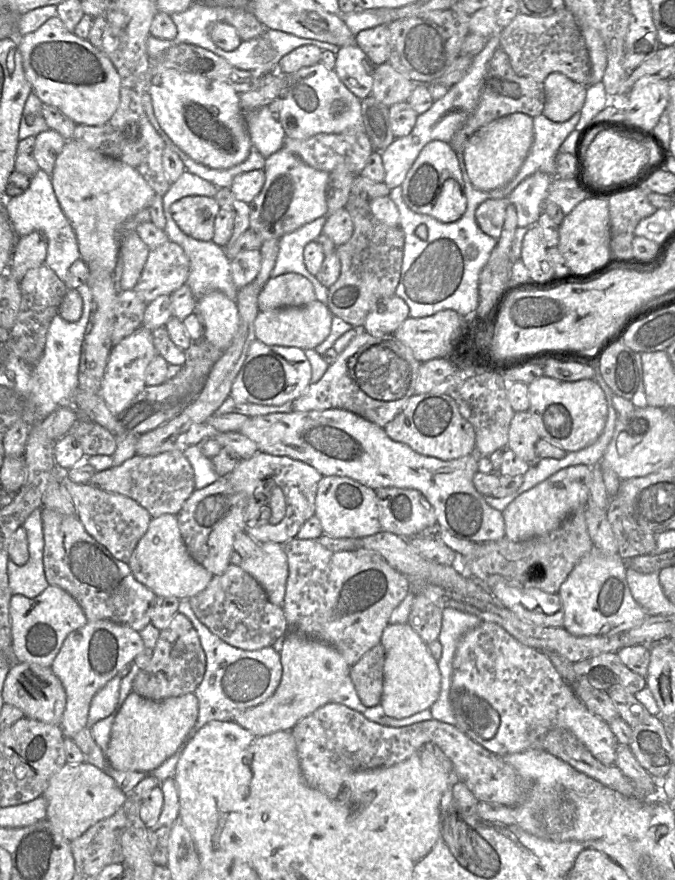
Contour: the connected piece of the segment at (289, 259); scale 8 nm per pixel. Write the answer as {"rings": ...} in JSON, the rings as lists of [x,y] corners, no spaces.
{"rings":[[[320,217],[299,229],[284,235],[279,240],[279,252],[271,277],[278,277],[286,273],[297,273],[304,276],[313,286],[316,300],[327,303],[328,288],[323,286],[317,278],[306,268],[304,262],[304,248],[322,234],[326,217]]]}

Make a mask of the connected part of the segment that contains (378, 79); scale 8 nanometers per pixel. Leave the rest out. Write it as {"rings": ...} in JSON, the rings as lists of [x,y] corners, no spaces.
{"rings":[[[390,63],[378,65],[374,72],[371,95],[390,107],[404,102],[411,96],[415,83],[398,72]]]}

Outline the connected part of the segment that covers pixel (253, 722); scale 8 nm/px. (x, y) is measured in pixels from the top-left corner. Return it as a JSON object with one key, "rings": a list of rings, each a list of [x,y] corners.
{"rings":[[[291,629],[285,634],[280,657],[282,679],[274,694],[262,704],[240,711],[233,719],[257,736],[289,731],[300,720],[330,703],[351,669],[334,647]]]}

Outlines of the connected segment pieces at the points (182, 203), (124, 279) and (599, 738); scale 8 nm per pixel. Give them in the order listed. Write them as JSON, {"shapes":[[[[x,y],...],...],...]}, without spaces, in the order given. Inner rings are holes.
{"shapes":[[[[186,196],[170,207],[179,228],[188,236],[202,241],[213,239],[215,218],[219,210],[217,200],[208,196]]],[[[136,231],[124,235],[119,258],[122,260],[121,291],[132,290],[137,284],[149,254],[149,247]]],[[[481,622],[478,627],[468,631],[457,646],[452,669],[449,700],[456,717],[455,727],[488,751],[504,756],[528,749],[543,749],[545,734],[553,728],[563,728],[572,732],[602,764],[606,766],[615,764],[618,741],[608,723],[589,711],[544,652],[521,644],[501,626],[491,622]],[[465,692],[484,699],[498,712],[500,725],[493,738],[485,740],[465,725],[462,700],[461,703],[457,701],[457,696]]]]}

